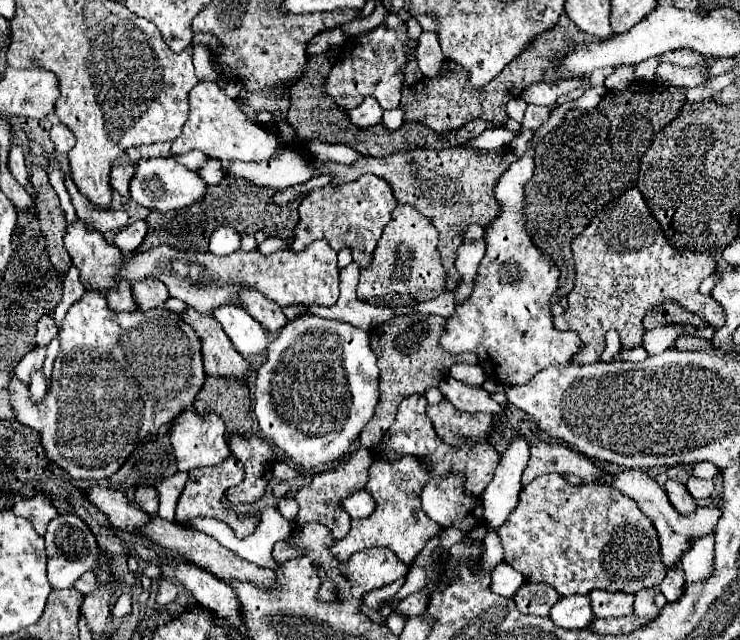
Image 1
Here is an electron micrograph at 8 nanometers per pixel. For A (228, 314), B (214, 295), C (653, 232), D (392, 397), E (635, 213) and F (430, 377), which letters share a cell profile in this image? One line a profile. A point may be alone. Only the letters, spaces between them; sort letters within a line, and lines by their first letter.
A
B
C E
D F

